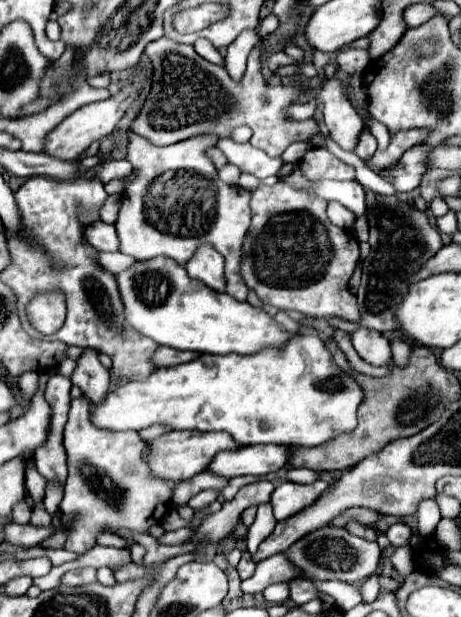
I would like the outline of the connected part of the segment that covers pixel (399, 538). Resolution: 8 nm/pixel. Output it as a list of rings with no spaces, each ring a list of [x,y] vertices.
[[[396,522],[386,530],[386,536],[392,546],[408,546],[412,538],[412,528],[404,522]]]

